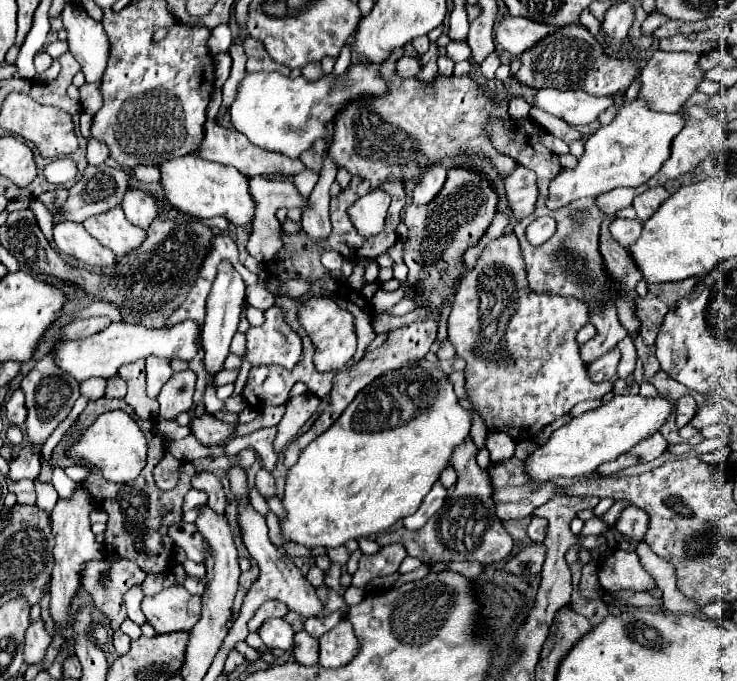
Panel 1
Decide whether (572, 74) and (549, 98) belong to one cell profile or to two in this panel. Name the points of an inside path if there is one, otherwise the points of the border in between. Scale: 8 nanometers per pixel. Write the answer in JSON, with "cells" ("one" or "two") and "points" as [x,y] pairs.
{"cells":"two","points":[[539,90],[552,88],[558,90],[582,89],[583,91],[586,91],[587,93],[594,95],[595,97],[615,97]]}

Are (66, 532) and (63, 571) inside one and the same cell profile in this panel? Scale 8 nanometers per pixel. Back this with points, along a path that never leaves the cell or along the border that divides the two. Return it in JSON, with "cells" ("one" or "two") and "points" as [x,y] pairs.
{"cells":"one","points":[[69,552]]}

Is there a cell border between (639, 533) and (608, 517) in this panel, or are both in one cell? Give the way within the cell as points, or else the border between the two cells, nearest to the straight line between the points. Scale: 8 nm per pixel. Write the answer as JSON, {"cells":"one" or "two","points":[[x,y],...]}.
{"cells":"two","points":[[614,528],[619,517],[621,516],[621,512],[623,511],[623,509],[626,509],[627,507],[631,506]]}

